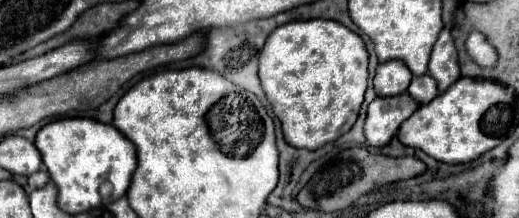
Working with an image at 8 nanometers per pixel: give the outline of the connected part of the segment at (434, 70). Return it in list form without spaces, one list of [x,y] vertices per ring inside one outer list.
[[[444,28],[440,32],[438,42],[434,44],[428,72],[438,82],[438,92],[444,92],[452,82],[460,78],[460,66],[458,66],[458,50],[454,46],[454,38],[450,36],[450,30]]]

